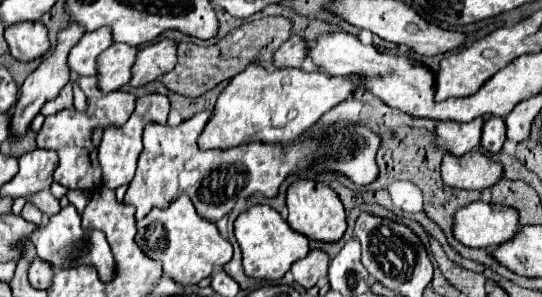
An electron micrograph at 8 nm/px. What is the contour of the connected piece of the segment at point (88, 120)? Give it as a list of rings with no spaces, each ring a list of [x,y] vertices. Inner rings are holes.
[[[80,77],[78,79],[80,89],[84,91],[88,99],[86,111],[76,111],[76,109],[64,109],[52,117],[46,117],[42,129],[38,131],[38,147],[40,149],[52,149],[60,157],[60,167],[54,171],[54,181],[60,183],[66,189],[88,189],[94,191],[96,187],[102,185],[102,171],[98,163],[98,147],[92,141],[94,129],[106,129],[106,127],[120,127],[130,119],[134,111],[136,97],[126,91],[114,91],[104,95],[98,89],[98,79],[96,77]]]

